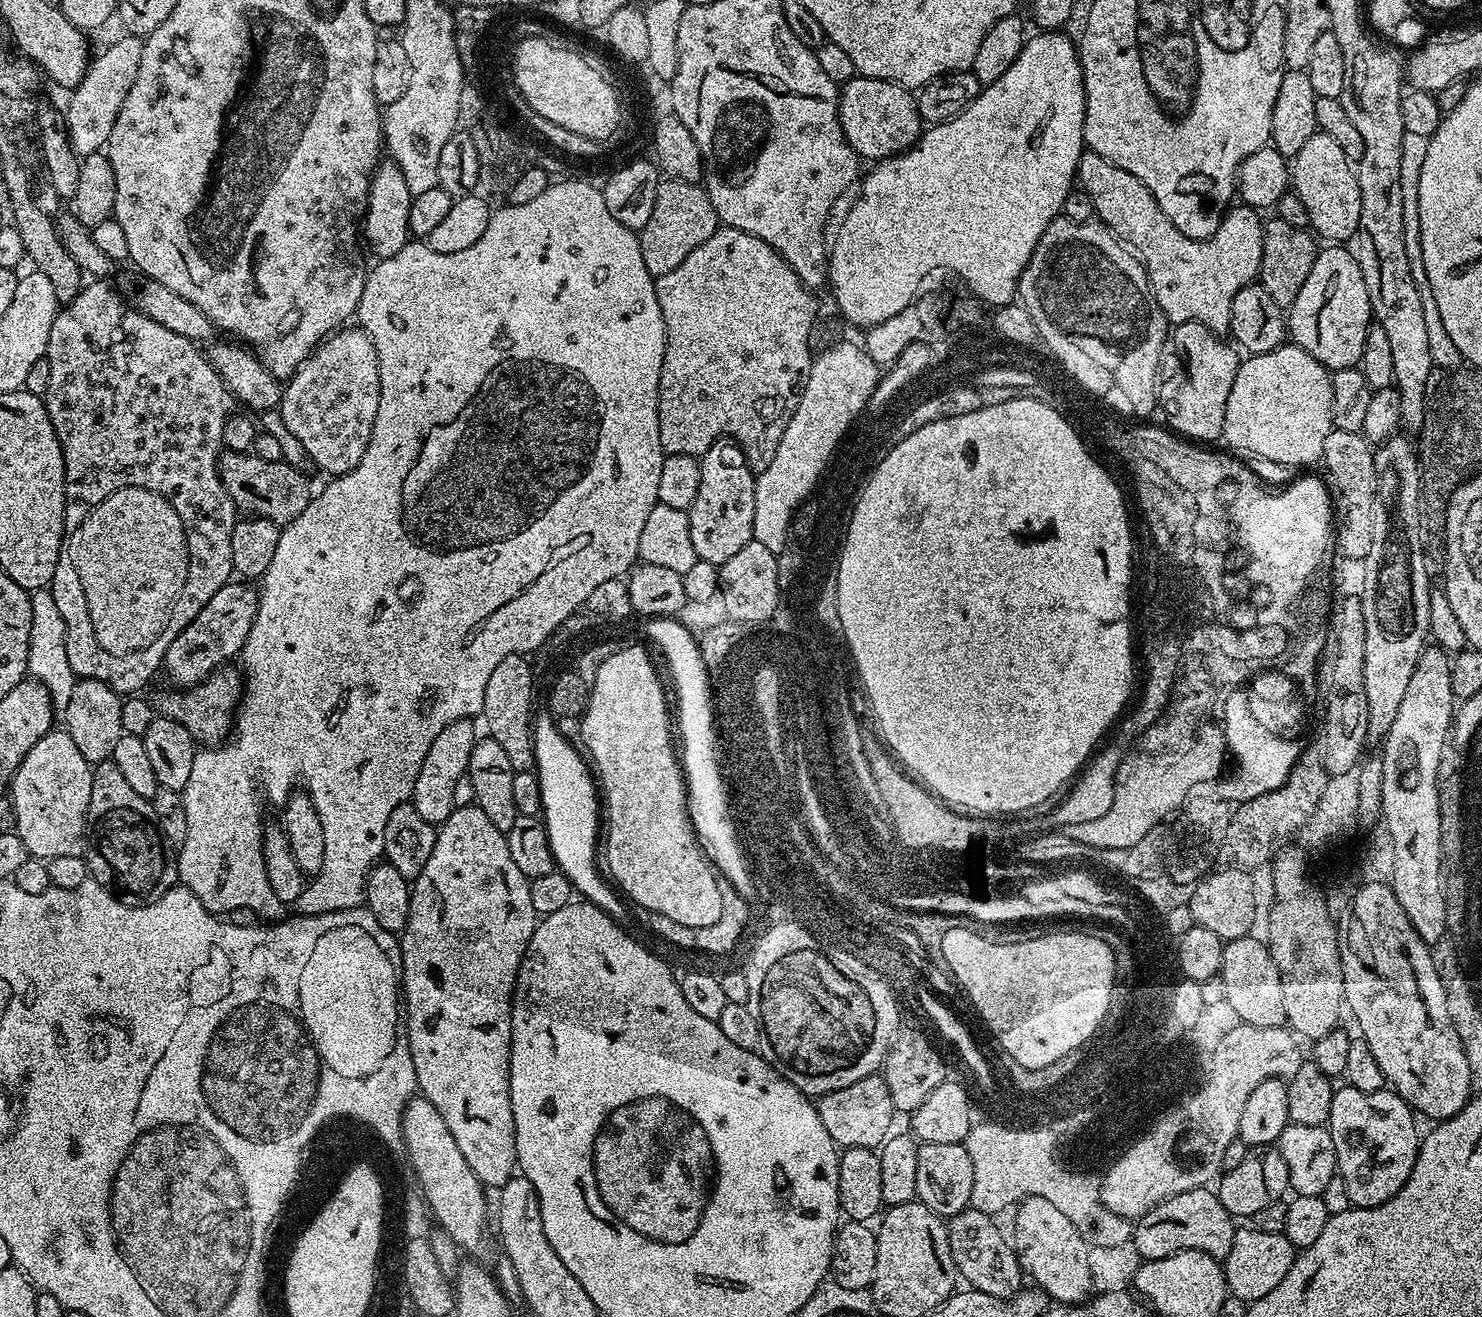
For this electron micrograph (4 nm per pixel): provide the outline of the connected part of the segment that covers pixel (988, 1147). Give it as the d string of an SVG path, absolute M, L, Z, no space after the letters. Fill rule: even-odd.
M998 1126L988 1128L988 1132L974 1132L966 1147L976 1180L976 1190L971 1192L969 1207L998 1216L998 1213L1008 1210L1010 1200L1018 1204L1027 1196L1044 1197L1074 1223L1084 1240L1095 1249L1106 1250L1131 1239L1131 1221L1116 1216L1102 1202L1096 1202L1096 1194L1086 1192L1086 1182L1080 1182L1078 1178L1066 1180L1060 1174L1060 1168L1054 1164L1057 1158L1049 1133L1010 1132ZM1026 1146L1030 1150L1026 1150Z

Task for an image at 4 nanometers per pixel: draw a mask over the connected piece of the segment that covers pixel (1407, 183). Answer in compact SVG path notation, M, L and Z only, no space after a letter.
M1405 132L1402 138L1402 214L1404 215L1404 241L1406 242L1406 258L1410 262L1410 274L1414 274L1414 286L1418 286L1418 298L1422 298L1422 310L1426 313L1426 334L1430 338L1430 354L1433 365L1437 369L1455 370L1461 367L1462 357L1458 346L1450 339L1446 326L1442 326L1442 317L1438 314L1438 306L1434 303L1434 290L1430 290L1430 282L1426 278L1426 266L1422 262L1422 242L1420 241L1420 223L1418 222L1418 178L1422 174L1422 162L1426 162L1426 146L1428 137L1422 134Z

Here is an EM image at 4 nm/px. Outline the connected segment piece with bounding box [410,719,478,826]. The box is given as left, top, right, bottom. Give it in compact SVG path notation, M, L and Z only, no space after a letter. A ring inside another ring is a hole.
M466 719L446 726L446 730L438 734L438 738L434 740L434 746L430 746L422 762L422 770L414 782L410 802L418 810L418 814L426 818L426 822L437 826L442 825L457 808L454 803L454 786L458 786L458 778L462 778L467 773L470 754L478 739L478 733L472 724L475 723L471 719Z

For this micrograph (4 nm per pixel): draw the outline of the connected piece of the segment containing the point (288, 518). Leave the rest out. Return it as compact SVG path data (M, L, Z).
M225 451L220 457L219 466L223 485L237 509L245 515L264 517L283 526L292 523L311 500L308 476L286 461L266 462L250 452Z

